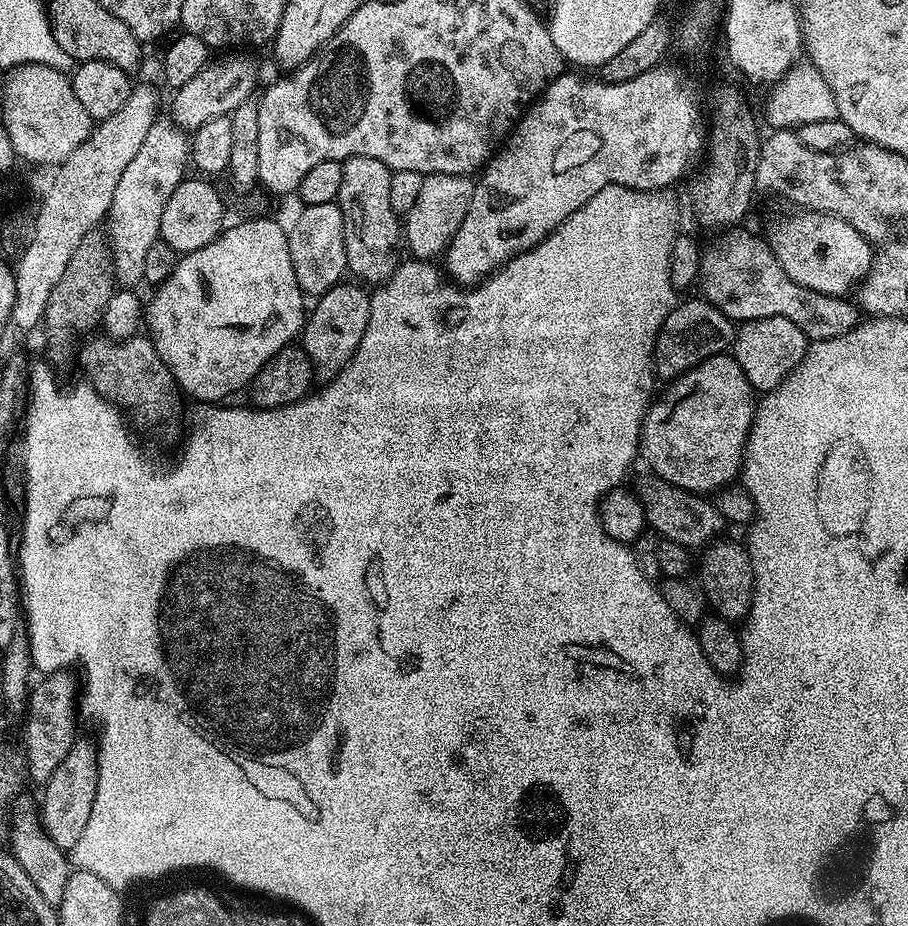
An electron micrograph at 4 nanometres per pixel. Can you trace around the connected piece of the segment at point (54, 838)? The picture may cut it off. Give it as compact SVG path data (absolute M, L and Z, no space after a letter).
M77 738L70 746L70 754L66 754L54 774L50 774L50 778L43 781L42 788L44 801L38 804L40 825L44 827L54 846L65 850L75 849L78 838L82 838L86 830L86 822L90 822L90 810L94 810L94 798L98 794L96 744Z

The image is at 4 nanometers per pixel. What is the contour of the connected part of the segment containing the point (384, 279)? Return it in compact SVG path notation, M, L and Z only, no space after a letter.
M351 156L342 163L342 190L338 190L335 203L340 205L344 219L344 241L346 242L346 258L348 259L348 272L357 281L368 286L387 284L394 274L398 263L396 247L402 244L402 220L390 202L390 178L393 171L387 168L378 158L365 156Z

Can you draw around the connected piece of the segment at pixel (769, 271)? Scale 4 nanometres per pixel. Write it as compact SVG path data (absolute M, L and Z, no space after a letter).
M742 228L737 232L729 233L727 235L729 237L724 239L722 244L709 251L707 249L701 257L698 279L698 284L702 286L703 290L701 293L724 316L728 316L733 322L784 316L807 334L809 341L812 342L841 336L859 324L862 314L853 301L850 303L850 300L845 297L818 294L817 291L802 287L800 283L794 282L781 268L781 264L771 250L771 245L765 239L764 241L758 240L744 230L746 229Z

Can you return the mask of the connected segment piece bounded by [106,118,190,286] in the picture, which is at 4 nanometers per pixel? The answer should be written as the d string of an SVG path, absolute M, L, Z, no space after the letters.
M158 118L154 126L150 126L145 140L142 142L142 150L134 154L130 166L126 166L122 178L118 178L118 186L114 190L114 202L110 206L106 217L106 235L112 246L112 261L116 266L116 278L121 285L136 286L144 279L144 267L146 266L146 250L154 246L154 242L160 239L160 227L162 226L162 210L166 210L166 201L170 194L178 190L180 183L186 179L184 164L190 160L190 136L179 124L168 118Z

